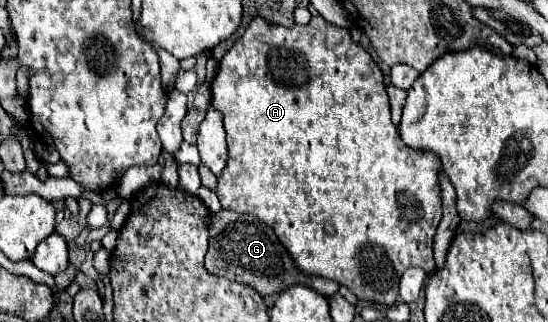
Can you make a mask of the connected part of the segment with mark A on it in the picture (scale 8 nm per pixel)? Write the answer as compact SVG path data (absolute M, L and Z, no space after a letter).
M313 16L307 26L295 24L293 28L285 26L269 26L263 18L253 18L245 34L233 44L233 48L219 62L219 70L211 82L211 104L223 114L223 124L227 130L227 146L229 160L219 178L217 196L225 210L255 214L265 224L269 224L283 246L289 250L297 268L307 274L331 278L343 286L347 286L359 300L373 300L387 306L393 306L399 296L399 280L401 274L411 266L421 266L431 272L435 268L433 260L433 236L435 228L441 220L441 186L439 172L443 170L441 160L433 152L419 152L403 144L395 124L391 122L389 98L383 84L383 74L367 50L353 42L347 28L339 28L329 24L321 16Z

